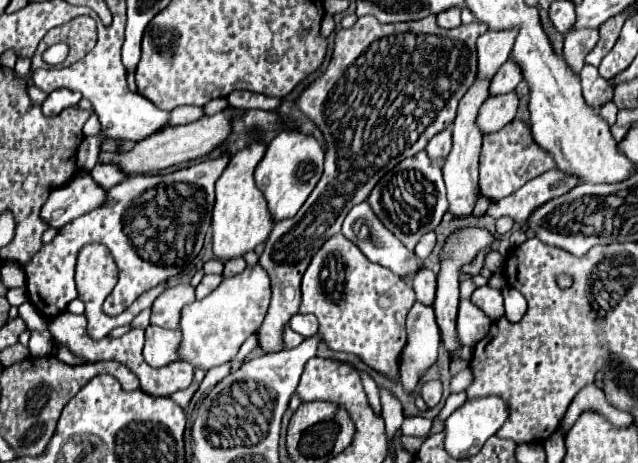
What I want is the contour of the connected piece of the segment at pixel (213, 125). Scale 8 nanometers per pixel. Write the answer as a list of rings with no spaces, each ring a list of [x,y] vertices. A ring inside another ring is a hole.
[[[218,112],[214,116],[204,116],[198,122],[192,122],[188,126],[168,126],[168,128],[140,140],[130,152],[100,152],[100,162],[102,164],[116,164],[128,176],[148,174],[154,170],[170,168],[174,164],[204,158],[212,150],[220,148],[230,134],[232,134],[232,122],[228,122],[228,114]]]

